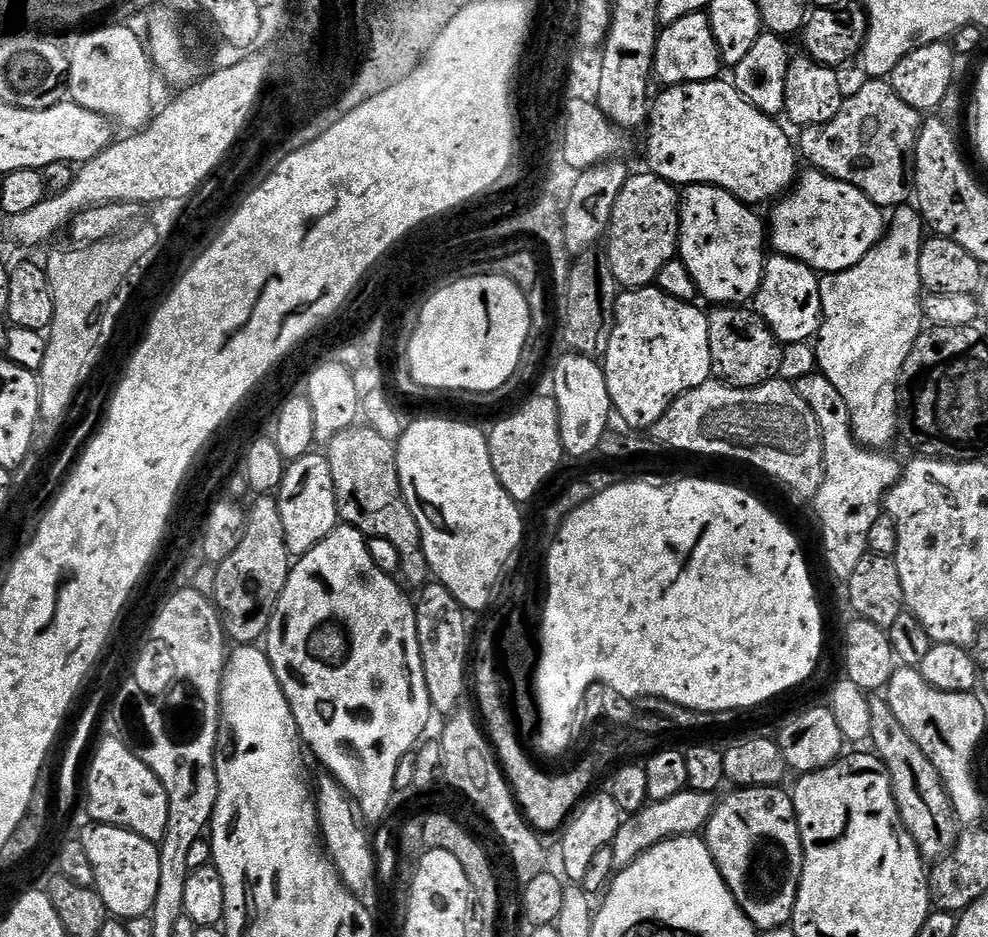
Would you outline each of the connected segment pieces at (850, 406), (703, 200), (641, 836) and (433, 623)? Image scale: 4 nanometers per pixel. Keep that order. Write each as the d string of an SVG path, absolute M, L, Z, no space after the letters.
M901 206L891 213L890 219L886 224L884 237L873 246L870 254L866 254L866 258L862 258L862 262L858 262L858 266L850 266L850 270L830 272L820 276L820 297L822 298L824 315L820 321L819 333L814 340L816 367L826 378L830 378L830 383L837 388L838 394L842 394L842 402L846 402L846 410L850 410L850 422L852 423L852 432L856 441L868 449L887 449L887 444L892 439L897 439L898 436L898 429L900 427L900 375L902 374L902 366L906 366L906 358L910 358L910 350L914 346L914 342L926 327L924 301L922 299L924 287L922 286L922 278L918 274L920 247L924 245L925 239L926 225L924 217L920 215L915 207Z
M690 184L680 197L678 259L690 270L696 291L712 306L744 306L755 297L766 259L766 224L724 188Z
M685 790L674 794L674 798L666 798L666 802L649 802L642 810L625 815L618 826L618 834L614 834L612 853L614 869L629 868L646 850L658 846L671 836L694 836L708 827L708 819L718 803L717 797L710 792Z
M429 582L419 589L420 601L415 601L418 642L422 666L426 674L426 690L430 690L433 713L452 714L461 707L460 699L470 680L470 636L468 640L469 613L439 582Z

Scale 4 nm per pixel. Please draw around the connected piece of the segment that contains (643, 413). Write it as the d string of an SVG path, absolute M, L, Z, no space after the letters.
M655 286L624 290L617 295L616 317L602 367L615 415L621 416L632 427L629 429L651 430L679 396L702 386L712 376L708 318L696 306L687 300L670 298Z

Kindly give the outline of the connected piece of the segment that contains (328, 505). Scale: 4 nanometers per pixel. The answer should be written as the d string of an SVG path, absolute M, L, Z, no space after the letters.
M309 454L291 461L284 469L284 480L278 489L282 510L282 530L286 534L288 555L304 556L337 528L340 515L334 494L334 477L330 474L327 455Z

